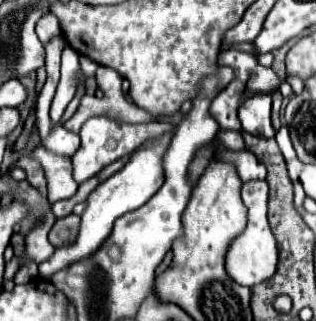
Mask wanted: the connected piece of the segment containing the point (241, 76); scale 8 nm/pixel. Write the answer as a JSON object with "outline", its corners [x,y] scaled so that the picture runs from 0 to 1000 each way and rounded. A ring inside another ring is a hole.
{"outline":[[[709,159],[696,165],[687,184],[690,202],[722,202],[722,209],[741,209],[747,215],[747,246],[703,283],[690,290],[690,302],[677,308],[671,333],[665,333],[665,352],[671,364],[690,377],[696,389],[696,408],[728,408],[728,402],[759,402],[759,377],[753,377],[753,333],[791,308],[797,296],[816,296],[816,290],[867,290],[892,259],[899,246],[886,234],[873,234],[867,215],[848,215],[848,209],[829,209],[816,202],[810,178],[791,171],[791,165],[766,165],[766,159]]]}

